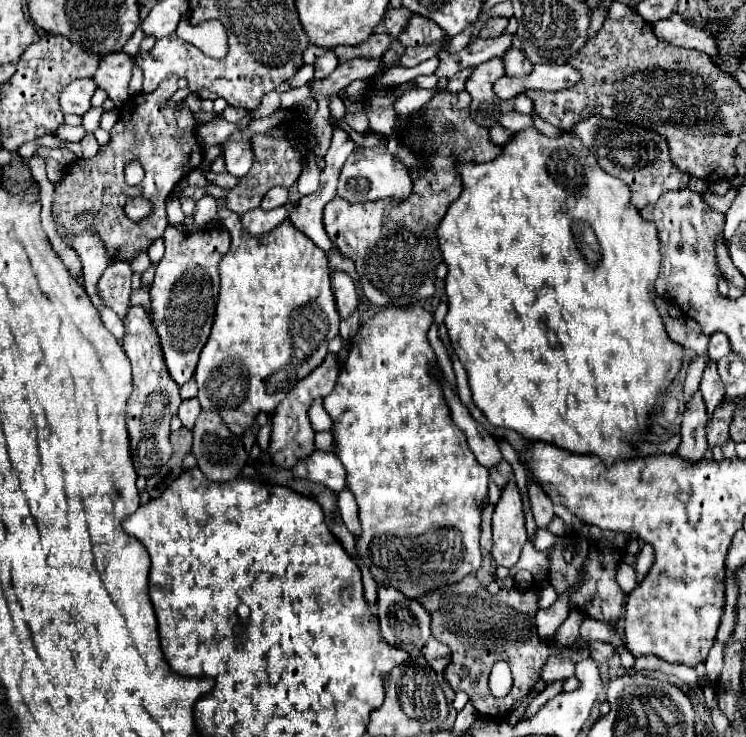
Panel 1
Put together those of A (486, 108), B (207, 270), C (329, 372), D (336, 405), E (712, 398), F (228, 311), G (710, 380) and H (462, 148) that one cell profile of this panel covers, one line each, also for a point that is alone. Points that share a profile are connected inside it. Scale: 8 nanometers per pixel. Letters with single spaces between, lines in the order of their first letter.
A
B
C
D
E G
F
H

